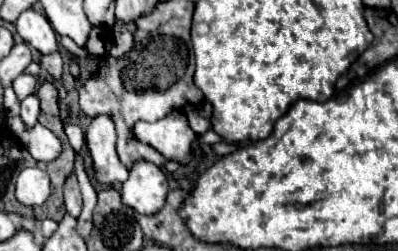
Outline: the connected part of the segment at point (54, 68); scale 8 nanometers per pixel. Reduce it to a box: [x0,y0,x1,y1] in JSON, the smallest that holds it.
[39,51,63,81]

